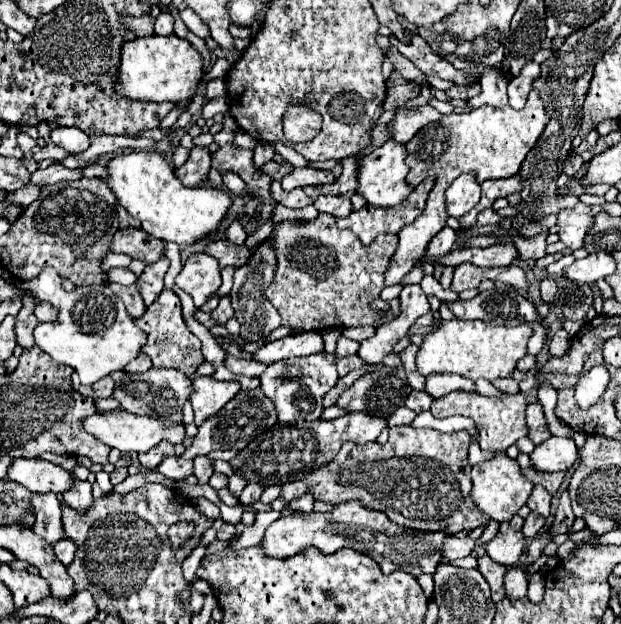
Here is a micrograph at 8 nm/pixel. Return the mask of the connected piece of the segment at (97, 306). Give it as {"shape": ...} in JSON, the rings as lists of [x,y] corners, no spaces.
{"shape":[[[47,268],[31,282],[25,282],[27,290],[33,292],[39,300],[57,308],[55,322],[39,322],[35,326],[35,344],[43,348],[55,362],[71,366],[83,384],[95,384],[103,376],[123,370],[141,350],[147,336],[141,328],[135,326],[133,318],[125,310],[125,304],[113,294],[113,290],[103,286],[77,286],[67,292],[63,288],[61,276]]]}

